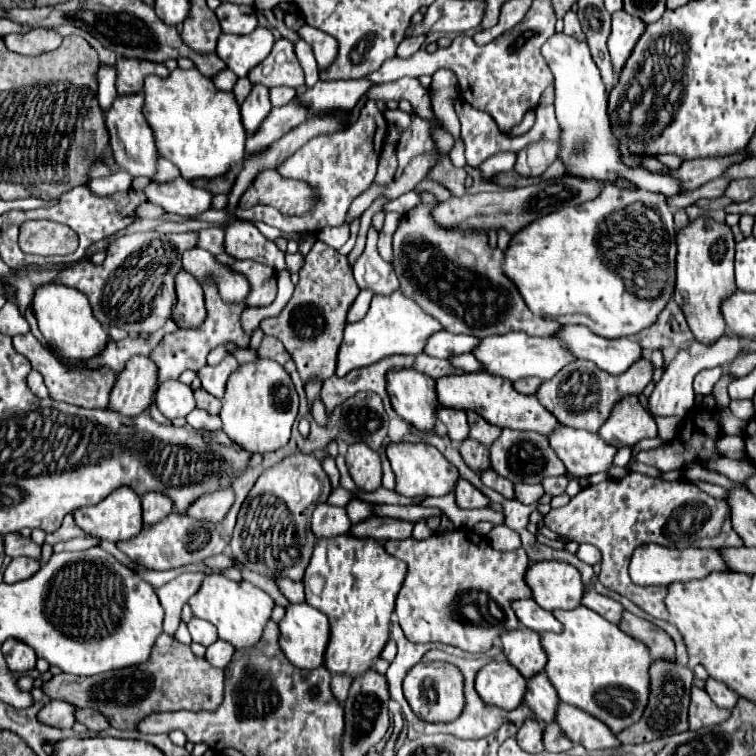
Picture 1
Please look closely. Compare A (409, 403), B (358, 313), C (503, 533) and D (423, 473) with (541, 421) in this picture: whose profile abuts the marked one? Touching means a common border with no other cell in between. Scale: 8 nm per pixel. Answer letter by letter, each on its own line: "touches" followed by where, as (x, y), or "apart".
A: touches (436, 394)
B: apart
C: apart
D: apart

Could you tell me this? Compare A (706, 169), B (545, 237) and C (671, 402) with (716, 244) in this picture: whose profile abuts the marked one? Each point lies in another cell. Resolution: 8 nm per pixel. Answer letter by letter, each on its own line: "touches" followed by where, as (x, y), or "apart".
A: apart
B: touches (675, 262)
C: touches (711, 342)

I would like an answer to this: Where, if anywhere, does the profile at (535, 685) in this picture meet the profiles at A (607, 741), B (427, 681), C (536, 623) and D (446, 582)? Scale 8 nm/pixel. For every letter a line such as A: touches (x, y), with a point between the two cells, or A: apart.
A: touches (555, 711)
B: apart
C: apart
D: apart

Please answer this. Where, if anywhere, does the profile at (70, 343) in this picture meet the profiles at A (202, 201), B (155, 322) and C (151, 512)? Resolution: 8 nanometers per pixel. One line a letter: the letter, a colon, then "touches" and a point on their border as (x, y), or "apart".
A: apart
B: touches (88, 302)
C: apart

